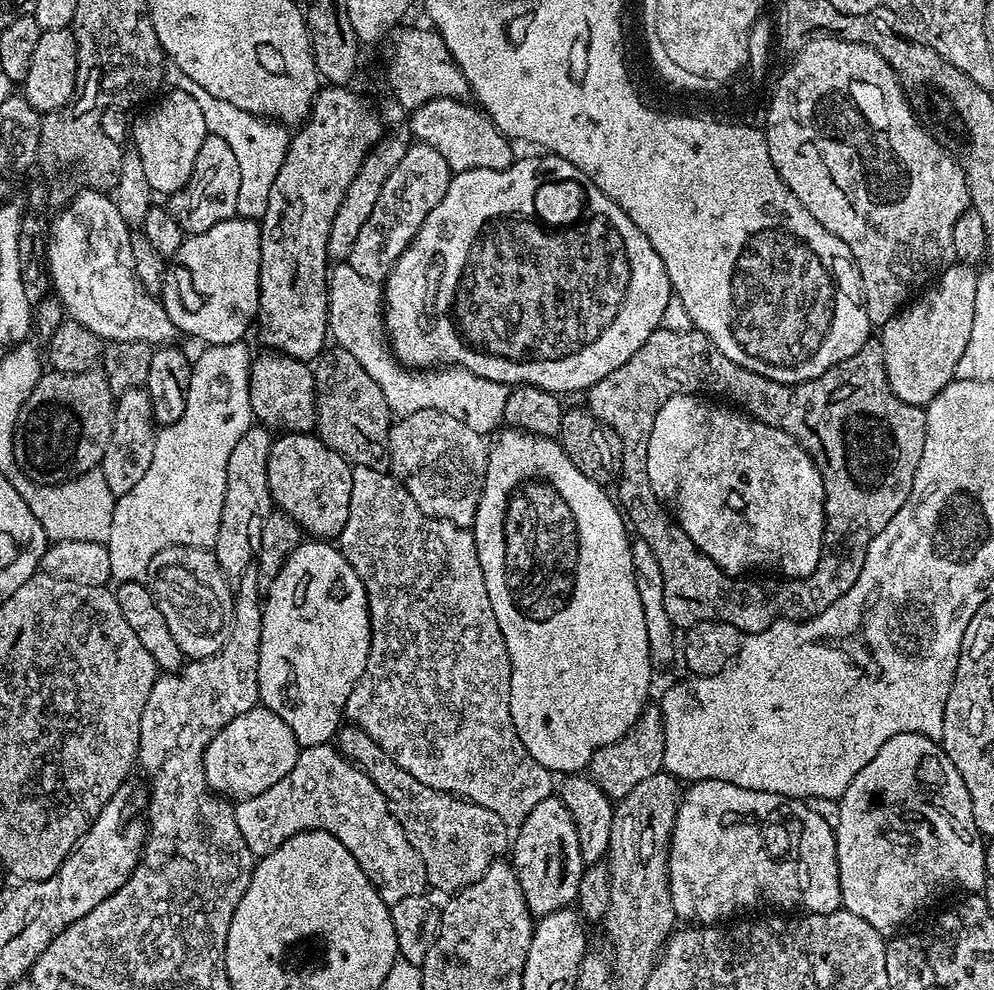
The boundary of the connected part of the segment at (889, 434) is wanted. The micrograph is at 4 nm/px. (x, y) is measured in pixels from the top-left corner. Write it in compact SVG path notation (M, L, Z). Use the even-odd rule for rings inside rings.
M659 327L631 358L618 366L618 370L606 374L606 378L589 386L586 389L587 396L587 411L612 430L621 442L622 455L618 460L618 504L631 531L644 540L650 550L654 550L654 558L658 558L658 566L662 566L666 614L670 614L670 622L678 630L690 629L698 622L726 622L737 628L741 634L751 634L766 630L776 620L809 620L822 614L822 610L834 606L834 602L838 602L838 598L842 598L842 594L846 594L846 590L850 590L850 586L858 582L858 574L862 574L866 550L872 539L882 534L882 530L886 530L890 518L894 518L894 514L902 510L906 498L910 498L914 474L922 458L922 446L926 446L926 411L921 405L907 404L893 394L886 378L884 351L876 338L869 338L850 358L838 362L818 378L803 380L801 384L783 384L730 362L730 358L726 358L706 334L695 330L675 332ZM693 394L707 394L729 405L739 406L756 424L765 424L768 428L777 428L790 434L790 438L794 438L807 450L809 458L822 474L824 549L820 552L818 566L804 579L733 579L709 556L702 554L702 550L698 550L694 542L690 542L690 538L672 519L672 513L654 494L654 486L650 486L650 474L646 470L646 454L650 450L650 430L654 430L654 418L671 396Z

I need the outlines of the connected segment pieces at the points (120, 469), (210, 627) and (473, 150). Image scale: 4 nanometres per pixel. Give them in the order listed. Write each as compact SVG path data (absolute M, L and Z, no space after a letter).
M138 387L120 394L116 402L114 429L111 431L110 442L106 444L106 453L103 454L100 467L106 484L116 497L129 493L139 479L145 477L154 454L156 433L153 407L147 389Z
M194 546L158 550L148 567L146 583L185 657L212 656L222 650L232 633L234 588L220 568L215 551Z
M443 96L426 102L411 113L412 132L419 143L434 146L442 158L446 158L453 173L465 172L471 168L502 170L514 162L513 145L507 136L498 131L496 125L484 115L479 107L463 104L460 98Z

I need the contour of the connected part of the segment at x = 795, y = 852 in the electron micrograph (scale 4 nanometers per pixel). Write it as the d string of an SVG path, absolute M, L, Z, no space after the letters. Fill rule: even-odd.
M697 780L687 785L686 791L683 793L680 809L676 815L676 821L672 827L672 845L668 848L668 877L670 878L670 894L672 895L672 901L674 902L674 910L677 917L681 921L691 922L696 926L716 926L721 922L728 922L733 919L732 915L735 914L739 908L756 908L759 904L769 904L772 910L784 910L780 908L796 908L792 910L799 910L801 913L807 914L810 912L817 912L818 914L826 914L828 912L837 911L841 907L840 902L840 875L838 874L838 854L836 853L836 833L833 825L828 824L815 812L812 808L807 808L809 805L803 800L797 800L791 796L779 796L778 794L770 794L769 792L763 792L762 790L746 790L742 786L734 786L730 782L722 782L721 780Z

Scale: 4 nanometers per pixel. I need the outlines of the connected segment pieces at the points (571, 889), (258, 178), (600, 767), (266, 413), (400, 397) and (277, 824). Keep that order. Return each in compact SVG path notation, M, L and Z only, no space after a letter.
M559 795L547 796L515 829L510 844L510 863L516 869L516 877L522 886L526 906L533 917L539 918L569 907L578 894L578 882L586 869L582 850L578 848L578 830L570 810L560 801Z
M165 63L164 84L169 89L194 98L194 102L198 102L198 107L202 109L202 118L206 118L209 133L225 140L230 150L234 150L234 159L238 161L238 170L242 174L242 183L238 186L236 216L245 220L256 220L263 216L266 202L270 198L270 186L274 186L274 178L278 178L282 158L286 158L290 134L285 125L238 110L238 106L231 105L228 100L214 98L214 94L202 90L202 86L198 86L198 82L190 78L190 74L182 74L177 64Z
M645 707L643 714L636 720L635 728L629 730L620 740L595 749L590 756L590 775L594 783L615 802L626 798L638 782L658 774L664 767L666 754L666 734L664 733L664 718L659 707Z
M279 354L257 355L250 370L252 415L277 433L312 432L316 427L316 373L305 361Z
M395 358L389 361L384 366L382 387L386 406L392 411L393 417L409 416L418 410L438 410L458 418L458 422L466 422L470 430L481 434L495 433L504 424L509 385L478 378L478 374L464 368L444 366L439 370L413 370L404 367Z
M327 743L303 749L294 770L290 770L290 774L286 774L282 782L274 782L270 790L262 790L262 794L254 794L235 805L238 830L242 830L246 846L250 846L253 857L259 858L278 850L282 842L294 838L294 834L299 832L329 832L331 836L338 838L338 842L342 842L342 846L346 846L346 850L350 850L350 854L354 854L358 866L362 866L368 881L376 887L376 893L384 904L391 906L394 902L402 902L402 898L425 895L429 887L426 866L422 866L418 850L410 846L402 826L388 808L386 798L378 790L378 786L374 786L363 767L355 768L338 749L332 747L331 743Z

